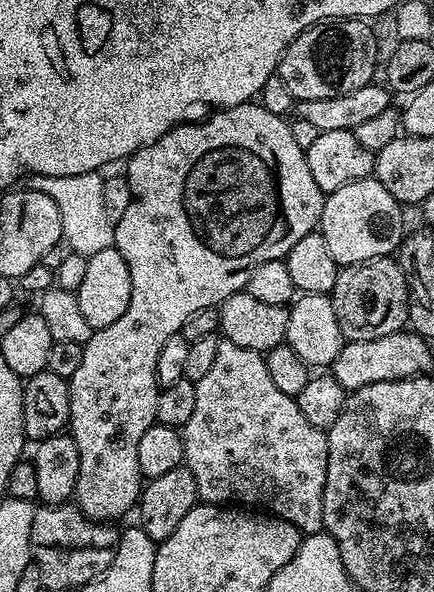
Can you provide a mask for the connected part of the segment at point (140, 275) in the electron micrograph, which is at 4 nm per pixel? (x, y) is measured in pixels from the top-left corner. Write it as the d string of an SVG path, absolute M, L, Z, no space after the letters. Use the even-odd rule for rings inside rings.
M258 102L238 104L232 108L216 111L211 115L215 116L201 121L200 124L183 122L177 128L170 128L164 136L157 138L157 142L138 148L125 164L127 167L125 175L131 187L131 201L129 210L125 210L124 216L121 217L121 222L114 225L114 248L119 251L121 258L125 258L125 262L129 266L129 278L131 279L129 310L125 310L125 314L121 314L121 318L117 318L117 322L92 331L87 343L83 345L81 367L71 375L69 381L71 389L69 435L77 442L77 454L79 455L79 477L73 500L89 520L115 522L130 507L138 505L145 477L137 466L137 446L140 444L145 430L149 430L155 424L157 402L161 391L157 378L157 357L161 355L161 346L165 346L168 338L180 335L185 322L189 322L189 318L193 318L193 314L197 314L197 310L224 304L233 293L244 291L253 270L257 270L257 266L261 266L261 262L273 262L286 258L289 250L293 250L293 245L297 241L319 227L325 194L319 189L317 182L313 182L313 174L309 174L307 153L303 152L301 146L297 146L297 142L293 139L290 123L282 116L269 114L269 110L265 110Z

